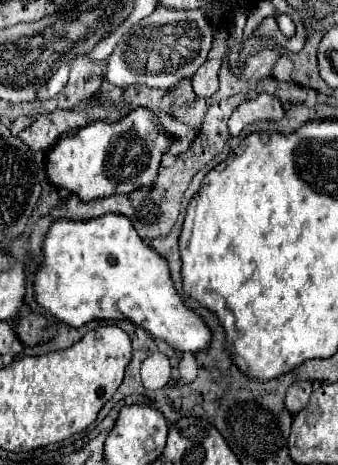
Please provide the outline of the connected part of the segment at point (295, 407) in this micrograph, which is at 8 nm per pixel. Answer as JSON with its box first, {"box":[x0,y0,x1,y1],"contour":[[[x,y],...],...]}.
{"box":[286,381,312,415],"contour":[[[296,381],[290,385],[290,389],[286,393],[286,409],[292,415],[296,415],[308,407],[310,397],[312,397],[312,383],[310,381]]]}

